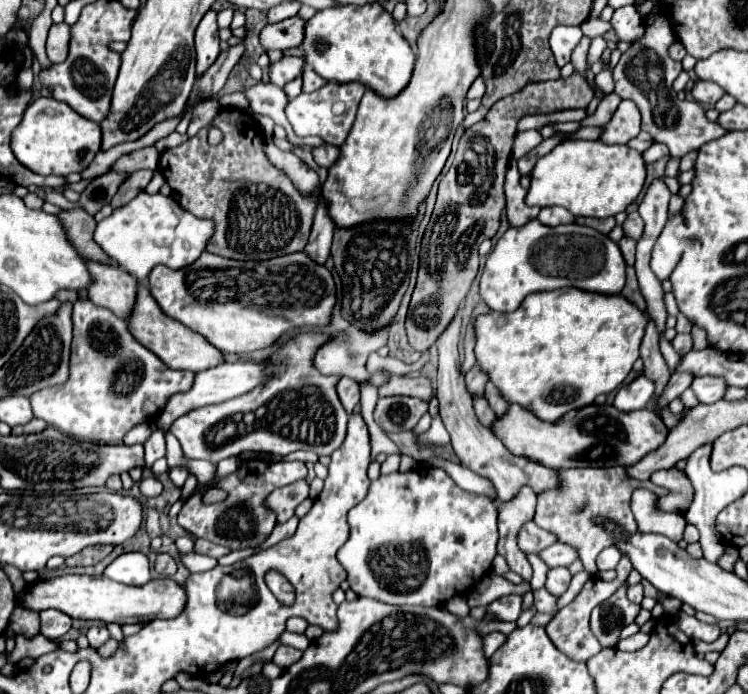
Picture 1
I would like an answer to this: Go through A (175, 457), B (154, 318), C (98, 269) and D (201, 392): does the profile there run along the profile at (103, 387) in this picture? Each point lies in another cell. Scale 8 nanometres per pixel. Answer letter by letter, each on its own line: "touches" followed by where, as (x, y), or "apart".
A: apart
B: touches (153, 352)
C: touches (106, 308)
D: touches (173, 394)

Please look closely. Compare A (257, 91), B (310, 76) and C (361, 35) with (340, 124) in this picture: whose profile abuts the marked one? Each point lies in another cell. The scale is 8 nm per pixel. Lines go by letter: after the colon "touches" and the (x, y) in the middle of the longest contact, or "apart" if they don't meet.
A: touches (286, 115)
B: touches (314, 90)
C: touches (347, 82)

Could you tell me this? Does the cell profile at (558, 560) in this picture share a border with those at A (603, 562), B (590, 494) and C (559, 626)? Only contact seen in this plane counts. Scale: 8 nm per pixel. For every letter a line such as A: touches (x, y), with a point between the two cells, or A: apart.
A: apart
B: touches (570, 546)
C: apart

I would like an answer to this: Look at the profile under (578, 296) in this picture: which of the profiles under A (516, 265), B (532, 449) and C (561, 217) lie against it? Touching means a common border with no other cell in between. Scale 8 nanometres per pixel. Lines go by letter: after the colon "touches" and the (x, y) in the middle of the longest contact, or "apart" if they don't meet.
A: touches (553, 290)
B: touches (547, 420)
C: apart

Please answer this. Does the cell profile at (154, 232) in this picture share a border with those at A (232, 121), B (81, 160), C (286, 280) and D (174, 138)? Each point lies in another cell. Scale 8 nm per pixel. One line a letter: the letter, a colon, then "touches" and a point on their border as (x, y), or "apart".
A: touches (197, 216)
B: apart
C: touches (171, 268)
D: apart

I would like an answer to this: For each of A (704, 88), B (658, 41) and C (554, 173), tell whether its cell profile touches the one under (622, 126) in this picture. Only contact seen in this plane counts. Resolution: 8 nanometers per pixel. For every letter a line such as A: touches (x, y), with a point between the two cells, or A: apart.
A: apart
B: touches (638, 110)
C: touches (612, 144)

